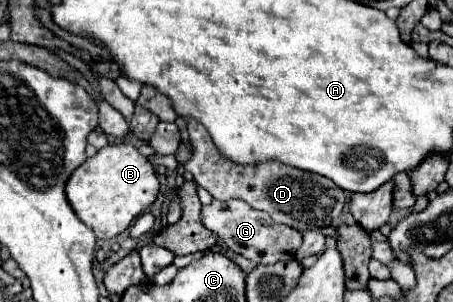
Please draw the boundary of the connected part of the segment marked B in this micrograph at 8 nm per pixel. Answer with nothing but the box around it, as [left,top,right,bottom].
[67,141,161,239]

